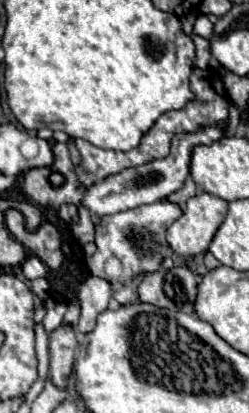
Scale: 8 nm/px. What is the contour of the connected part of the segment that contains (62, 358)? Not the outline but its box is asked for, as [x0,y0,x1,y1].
[50,325,76,389]

